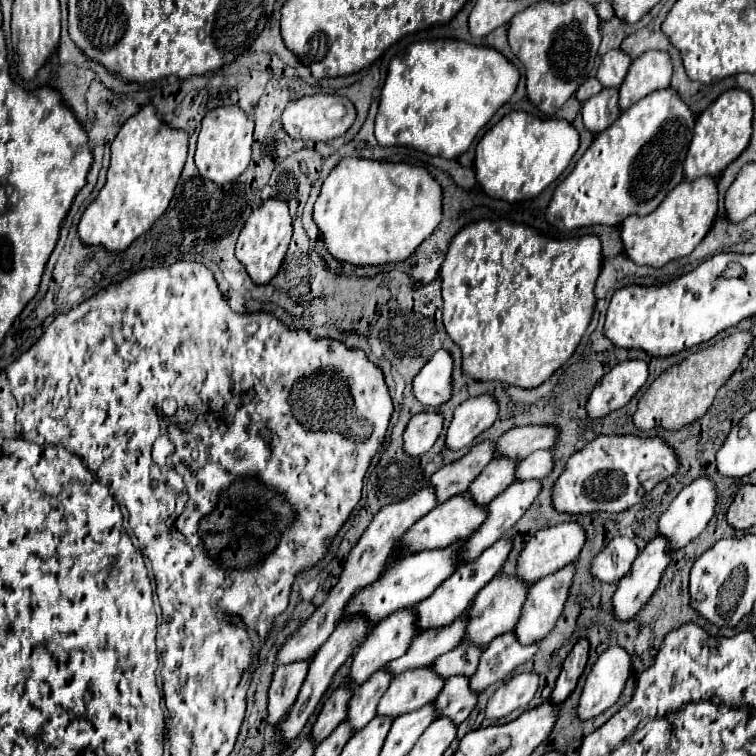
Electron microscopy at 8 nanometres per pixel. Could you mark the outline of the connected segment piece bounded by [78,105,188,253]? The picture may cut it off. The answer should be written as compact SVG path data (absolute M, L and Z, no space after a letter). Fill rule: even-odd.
M152 105L130 117L112 143L108 179L94 203L84 211L78 235L84 245L102 245L106 251L126 251L168 209L188 155L188 135L168 127Z

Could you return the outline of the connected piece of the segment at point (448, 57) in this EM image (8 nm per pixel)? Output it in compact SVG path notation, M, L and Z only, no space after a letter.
M456 39L418 41L406 49L404 55L390 61L388 77L380 93L380 107L376 115L376 139L382 147L404 145L438 155L444 159L458 159L476 139L478 131L492 119L492 115L514 95L520 73L496 49L476 47Z

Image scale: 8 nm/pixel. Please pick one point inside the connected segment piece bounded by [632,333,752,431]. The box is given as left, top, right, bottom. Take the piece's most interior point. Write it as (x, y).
(683, 393)

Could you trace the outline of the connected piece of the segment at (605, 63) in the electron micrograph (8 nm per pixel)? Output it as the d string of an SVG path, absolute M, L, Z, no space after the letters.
M612 49L602 57L602 63L598 67L598 81L604 87L618 89L628 73L632 59L622 49Z

